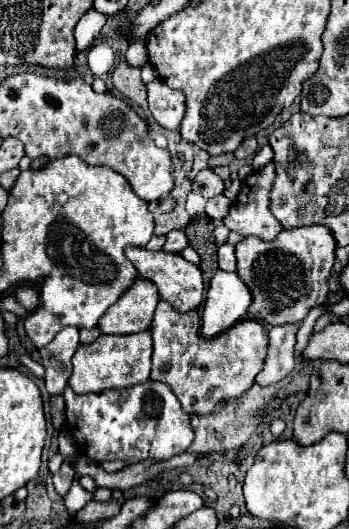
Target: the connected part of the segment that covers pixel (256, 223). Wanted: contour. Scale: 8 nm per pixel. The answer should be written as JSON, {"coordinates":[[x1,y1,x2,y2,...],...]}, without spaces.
{"coordinates":[[274,162,252,172,250,176,246,176,236,202,232,204,228,216,222,220,232,232,238,232,242,236,258,236,262,240,274,240,282,232,280,222,276,218,272,218,272,212,270,212,270,186,274,182,274,176,276,176]]}

